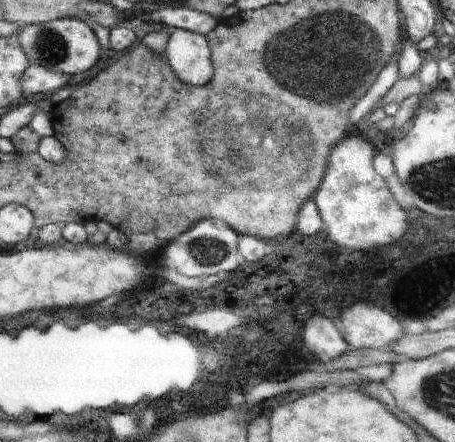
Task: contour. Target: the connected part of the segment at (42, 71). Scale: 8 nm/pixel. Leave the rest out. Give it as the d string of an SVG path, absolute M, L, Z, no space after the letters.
M34 63L23 76L23 91L29 94L50 94L68 86L71 77Z

